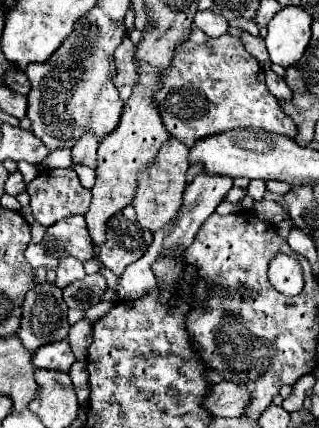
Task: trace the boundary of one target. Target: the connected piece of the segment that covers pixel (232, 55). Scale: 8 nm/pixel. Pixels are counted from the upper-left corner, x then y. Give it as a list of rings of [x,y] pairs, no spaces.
[[[192,25],[190,37],[174,49],[172,65],[160,75],[154,105],[158,105],[158,113],[170,137],[188,147],[196,139],[236,127],[258,127],[286,137],[296,135],[294,123],[278,107],[278,101],[264,83],[264,69],[244,49],[240,39],[228,33],[212,39],[196,25]]]

